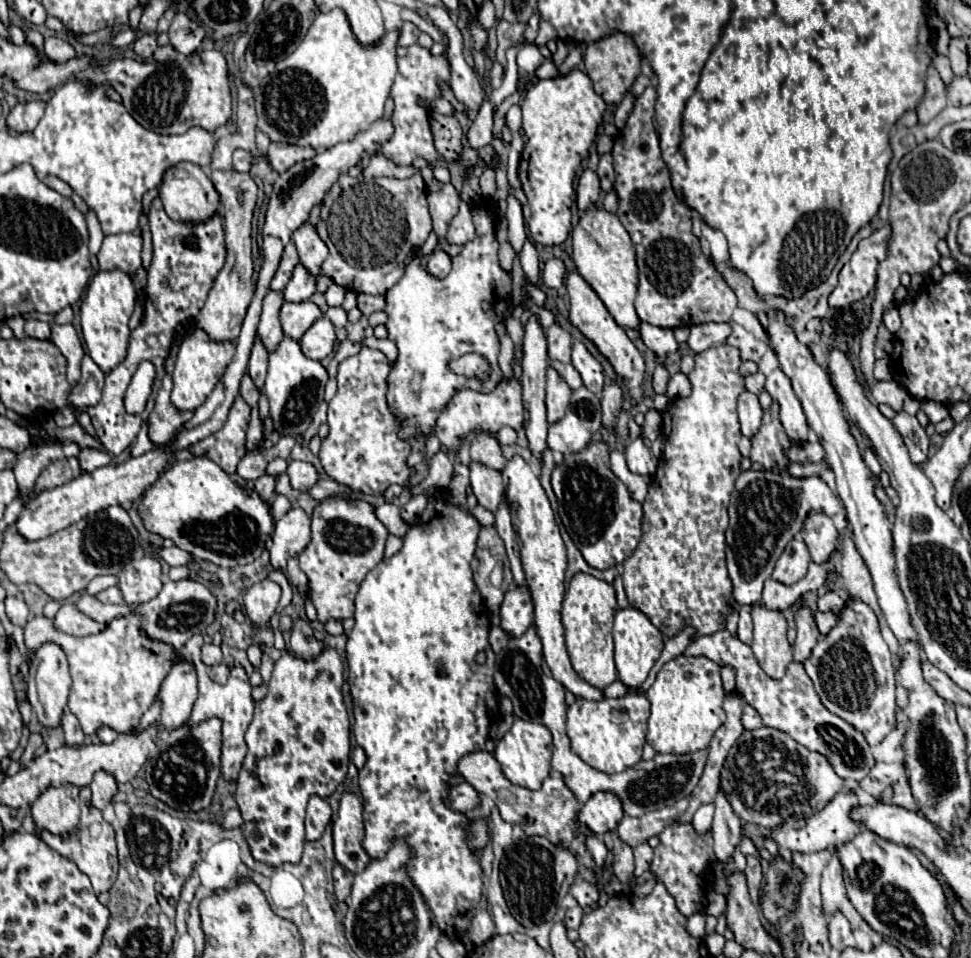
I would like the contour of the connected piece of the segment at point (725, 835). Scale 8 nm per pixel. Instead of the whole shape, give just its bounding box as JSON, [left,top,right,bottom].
[711,790,741,862]

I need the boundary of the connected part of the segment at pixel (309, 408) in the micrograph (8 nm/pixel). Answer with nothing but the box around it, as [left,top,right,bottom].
[263,338,329,436]

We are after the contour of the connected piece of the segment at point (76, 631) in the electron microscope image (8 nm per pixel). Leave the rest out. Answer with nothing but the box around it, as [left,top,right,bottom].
[53,602,105,636]

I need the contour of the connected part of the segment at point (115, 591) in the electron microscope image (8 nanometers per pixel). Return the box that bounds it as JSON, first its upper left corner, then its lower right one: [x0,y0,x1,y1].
[95,586,123,604]

